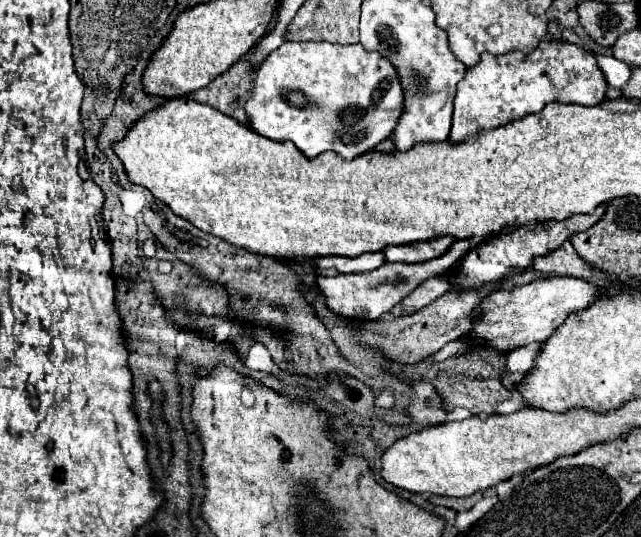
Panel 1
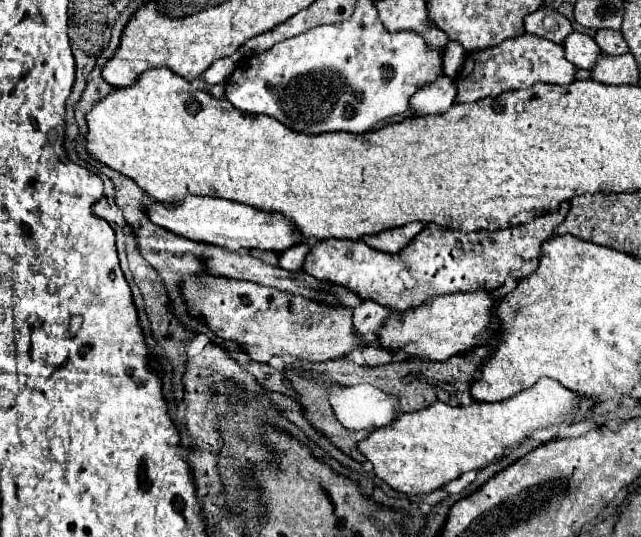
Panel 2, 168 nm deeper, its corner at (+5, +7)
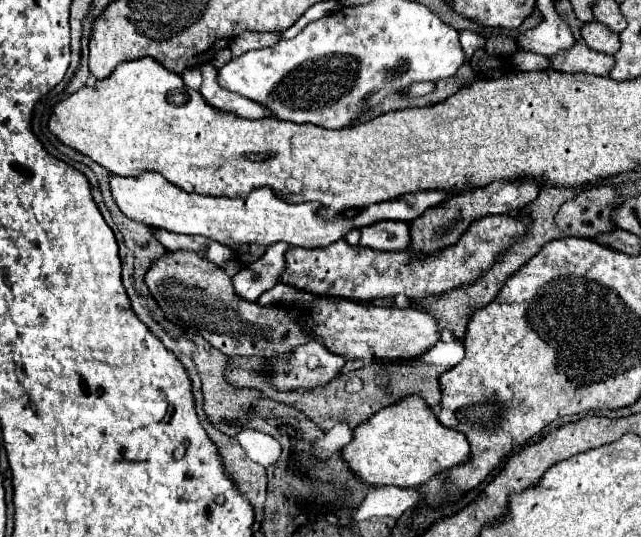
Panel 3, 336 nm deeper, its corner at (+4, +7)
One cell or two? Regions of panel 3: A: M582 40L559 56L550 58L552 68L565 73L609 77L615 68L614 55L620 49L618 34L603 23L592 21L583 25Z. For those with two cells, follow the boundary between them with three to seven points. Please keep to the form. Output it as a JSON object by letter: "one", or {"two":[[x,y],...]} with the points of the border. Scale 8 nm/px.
{"A":{"two":[[582,39],[589,47],[613,56]]}}

